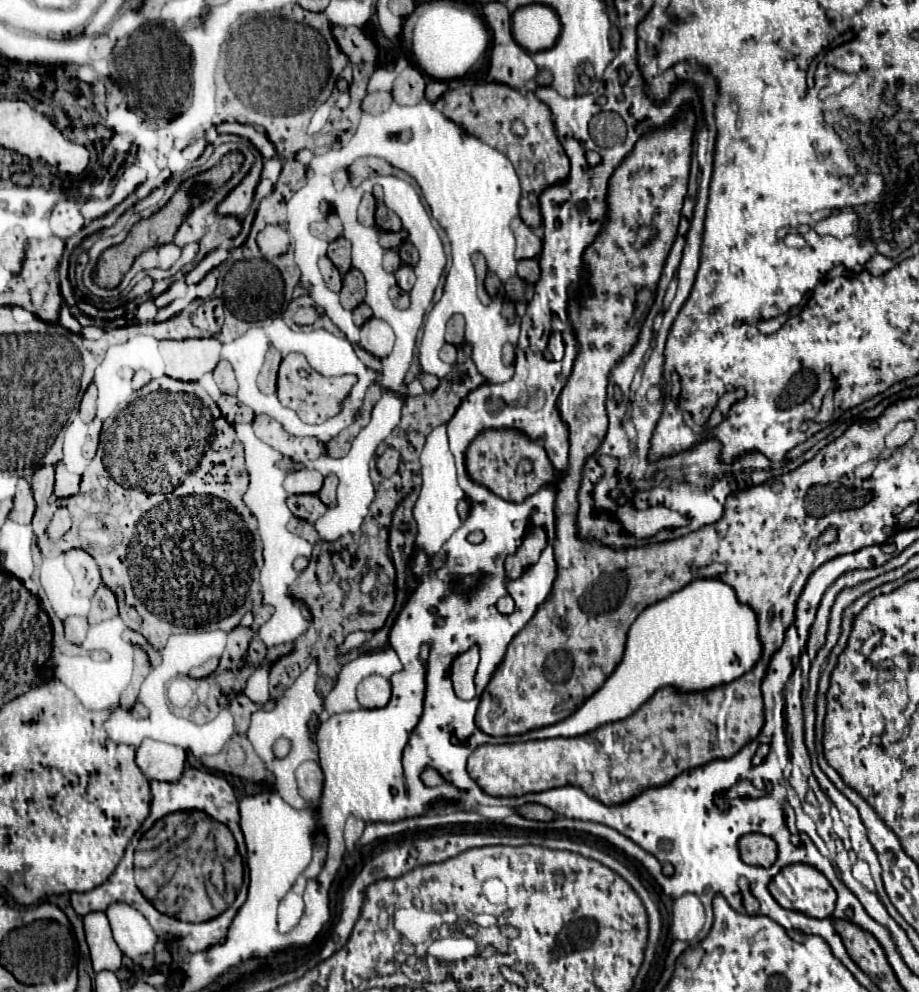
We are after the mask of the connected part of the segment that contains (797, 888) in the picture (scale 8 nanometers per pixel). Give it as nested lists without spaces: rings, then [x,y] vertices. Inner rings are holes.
[[[791,864],[785,866],[770,882],[769,891],[773,898],[784,908],[799,910],[813,918],[829,918],[835,910],[835,888],[831,882],[813,866],[807,864]]]

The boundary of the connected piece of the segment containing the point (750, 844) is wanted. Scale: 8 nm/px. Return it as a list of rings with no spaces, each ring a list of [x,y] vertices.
[[[745,834],[739,840],[739,854],[747,864],[769,868],[777,860],[777,844],[765,834]]]

